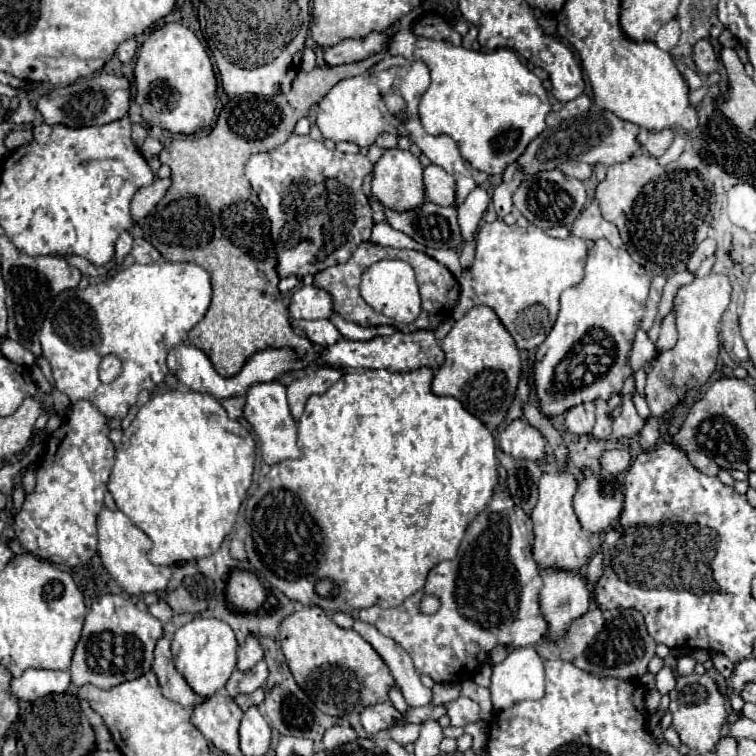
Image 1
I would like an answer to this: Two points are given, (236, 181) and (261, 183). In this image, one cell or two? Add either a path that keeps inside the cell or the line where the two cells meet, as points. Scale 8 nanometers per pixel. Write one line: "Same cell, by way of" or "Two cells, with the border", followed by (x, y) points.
Two cells, with the border (271, 237), (270, 221), (264, 218), (263, 206), (252, 190), (246, 178), (244, 168), (246, 162), (254, 154), (271, 152), (290, 137)

